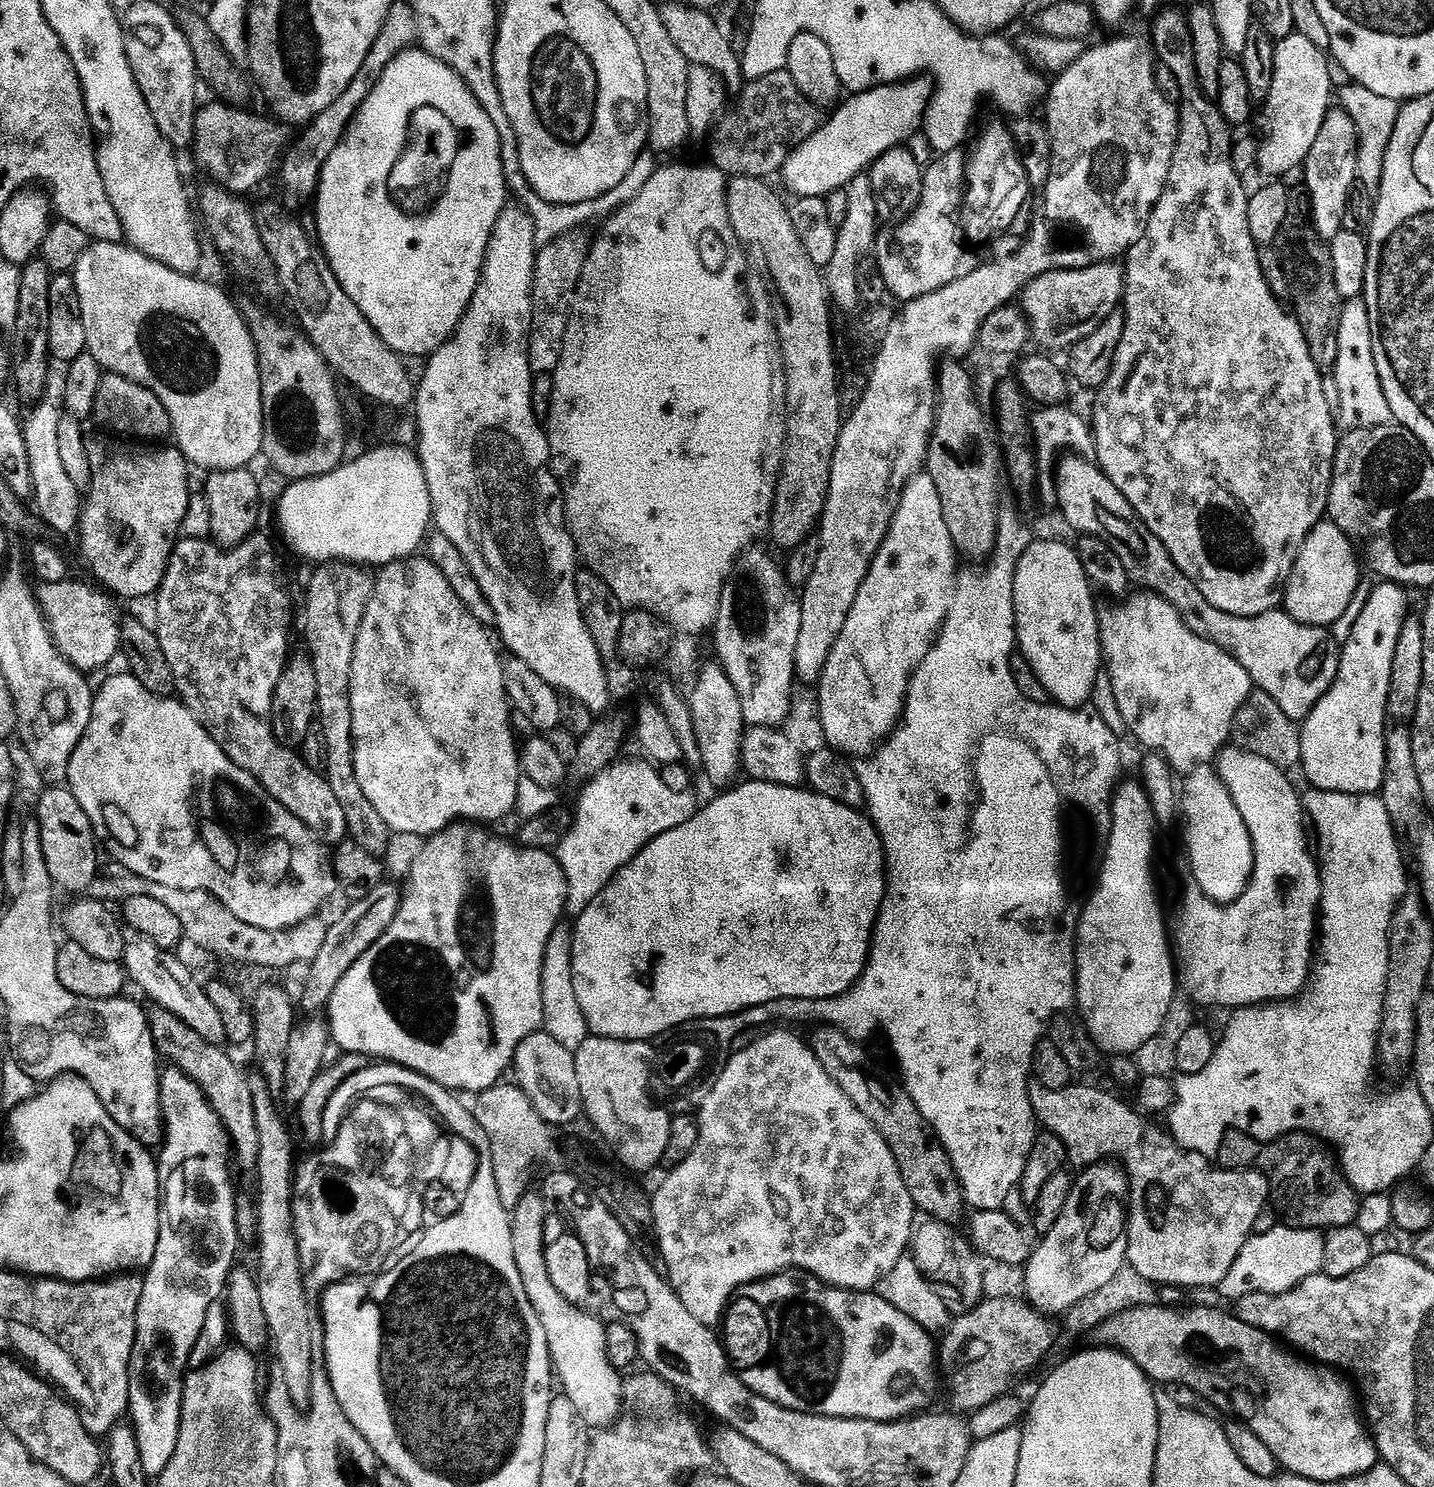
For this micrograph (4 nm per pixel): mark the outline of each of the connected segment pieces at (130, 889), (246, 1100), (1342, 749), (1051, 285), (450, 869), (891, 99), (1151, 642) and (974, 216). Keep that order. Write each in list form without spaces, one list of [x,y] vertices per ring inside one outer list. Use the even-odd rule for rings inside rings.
[[[124,872],[121,877],[121,880],[116,884],[117,890],[122,894],[121,897],[145,896],[146,898],[154,898],[158,902],[163,902],[178,917],[178,922],[182,922],[184,940],[187,943],[197,944],[202,951],[213,952],[216,956],[225,956],[226,959],[233,960],[236,964],[261,964],[264,968],[279,968],[279,970],[288,969],[292,963],[296,962],[310,964],[321,949],[330,925],[328,920],[320,920],[321,917],[315,915],[311,916],[306,922],[286,930],[258,930],[258,926],[250,926],[246,922],[234,918],[234,914],[230,914],[230,910],[226,910],[226,906],[222,902],[218,902],[208,892],[203,892],[202,890],[178,890],[174,886],[161,886],[158,882],[150,882],[150,878],[136,876],[133,872]]]
[[[157,1009],[149,1017],[149,1024],[157,1053],[161,1057],[166,1056],[172,1060],[170,1062],[195,1081],[207,1100],[211,1102],[212,1109],[223,1122],[225,1135],[234,1153],[235,1163],[237,1160],[242,1167],[248,1170],[255,1169],[260,1145],[257,1119],[254,1115],[253,1083],[249,1082],[235,1060],[220,1048],[221,1045],[202,1038],[200,1034],[191,1030],[169,1011]]]
[[[1380,582],[1377,585],[1377,588],[1365,598],[1364,605],[1352,624],[1352,633],[1349,634],[1348,641],[1342,644],[1335,682],[1330,686],[1328,693],[1312,708],[1312,713],[1305,718],[1300,728],[1302,754],[1299,767],[1304,768],[1305,778],[1318,792],[1371,796],[1379,793],[1384,781],[1390,670],[1394,666],[1394,646],[1398,644],[1398,634],[1402,632],[1410,609],[1407,608],[1409,593],[1401,585],[1391,582]]]
[[[1116,262],[1095,264],[1089,268],[1057,268],[1031,280],[1022,293],[1022,311],[1028,318],[1031,335],[1041,349],[1071,349],[1082,338],[1094,334],[1124,299],[1124,268]]]
[[[457,822],[421,843],[424,845],[412,864],[412,881],[406,885],[397,917],[390,923],[390,928],[347,970],[326,1007],[326,1023],[335,1047],[337,1044],[344,1052],[372,1056],[368,1058],[376,1062],[400,1064],[457,1094],[479,1094],[501,1083],[505,1079],[504,1071],[507,1073],[511,1069],[518,1046],[522,1046],[530,1034],[543,1029],[542,962],[550,934],[554,934],[556,925],[561,923],[568,902],[568,883],[559,859],[551,851],[522,848],[512,842],[506,844],[490,838],[480,828],[483,827],[472,822]]]
[[[924,74],[900,80],[897,84],[883,84],[865,92],[849,95],[847,97],[849,100],[829,120],[827,117],[817,128],[815,134],[806,138],[806,142],[797,144],[793,148],[782,169],[785,186],[796,196],[828,197],[832,192],[847,189],[848,183],[854,178],[865,175],[875,160],[882,158],[890,150],[901,147],[921,131],[933,95],[933,81]]]
[[[1140,594],[1144,596],[1129,595],[1123,601],[1122,608],[1116,608],[1113,612],[1104,612],[1100,617],[1100,651],[1102,653],[1103,663],[1106,665],[1106,671],[1114,686],[1114,698],[1118,698],[1118,710],[1122,710],[1122,718],[1126,722],[1128,732],[1136,735],[1136,740],[1140,744],[1145,744],[1148,750],[1159,754],[1167,760],[1171,766],[1173,773],[1189,774],[1196,767],[1203,764],[1212,764],[1216,757],[1220,754],[1220,749],[1229,743],[1232,735],[1232,723],[1238,714],[1238,710],[1248,700],[1248,695],[1253,692],[1254,685],[1250,674],[1246,674],[1246,670],[1242,667],[1233,656],[1226,650],[1222,650],[1214,642],[1210,642],[1206,638],[1202,638],[1198,634],[1194,634],[1194,630],[1190,630],[1190,626],[1186,626],[1186,622],[1178,614],[1176,608],[1170,606],[1168,602],[1161,596],[1151,594]]]
[[[996,120],[984,128],[984,133],[976,140],[976,145],[967,153],[967,181],[962,207],[962,232],[976,244],[984,244],[987,240],[996,240],[1003,232],[1008,232],[1016,224],[1024,203],[1028,200],[1028,168],[1020,157],[1022,151],[1013,129],[1002,121]]]

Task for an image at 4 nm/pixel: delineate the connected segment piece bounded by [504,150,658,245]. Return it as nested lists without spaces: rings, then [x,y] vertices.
[[[651,150],[641,152],[638,159],[634,162],[634,166],[630,170],[630,174],[626,174],[626,178],[622,178],[622,182],[618,182],[618,186],[614,190],[610,190],[606,194],[599,196],[597,200],[590,202],[582,202],[581,204],[551,204],[542,199],[531,186],[528,185],[526,174],[522,170],[522,162],[520,161],[520,152],[512,152],[512,164],[504,164],[504,177],[508,183],[508,191],[513,197],[516,196],[521,200],[519,203],[526,209],[533,226],[536,228],[536,238],[541,245],[550,244],[561,237],[575,233],[575,228],[580,228],[583,224],[588,224],[591,220],[607,218],[616,212],[624,204],[628,204],[634,198],[638,198],[638,194],[642,194],[642,190],[646,186],[646,182],[650,182],[650,178],[658,175],[656,168],[657,153]]]

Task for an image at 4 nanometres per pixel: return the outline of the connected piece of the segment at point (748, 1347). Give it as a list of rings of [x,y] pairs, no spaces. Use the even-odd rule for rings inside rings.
[[[799,1270],[777,1272],[775,1276],[768,1276],[765,1280],[756,1280],[753,1284],[746,1284],[744,1287],[739,1288],[722,1317],[722,1329],[723,1328],[724,1332],[722,1331],[722,1343],[724,1345],[724,1351],[728,1354],[731,1371],[735,1372],[736,1375],[740,1377],[740,1381],[743,1382],[744,1385],[746,1385],[750,1390],[757,1392],[757,1394],[762,1398],[766,1398],[778,1406],[786,1406],[795,1412],[809,1412],[815,1416],[846,1416],[850,1420],[886,1420],[889,1422],[911,1417],[913,1414],[921,1411],[920,1403],[924,1400],[924,1383],[931,1378],[932,1367],[935,1369],[938,1364],[938,1348],[935,1343],[932,1345],[933,1337],[922,1326],[918,1326],[918,1322],[914,1322],[910,1318],[906,1318],[906,1314],[902,1314],[902,1310],[898,1310],[890,1301],[883,1300],[879,1294],[872,1290],[854,1292],[846,1288],[834,1288],[831,1284],[825,1284],[823,1280],[820,1280],[816,1276],[812,1276],[808,1272],[801,1272]]]

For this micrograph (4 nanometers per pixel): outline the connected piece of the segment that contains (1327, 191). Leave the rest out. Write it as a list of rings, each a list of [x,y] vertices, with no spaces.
[[[1333,107],[1326,114],[1322,130],[1302,167],[1302,175],[1308,183],[1308,196],[1312,199],[1311,223],[1321,241],[1331,242],[1342,230],[1343,219],[1348,212],[1348,200],[1351,198],[1352,187],[1358,181],[1359,170],[1360,139],[1356,127],[1343,107]]]

